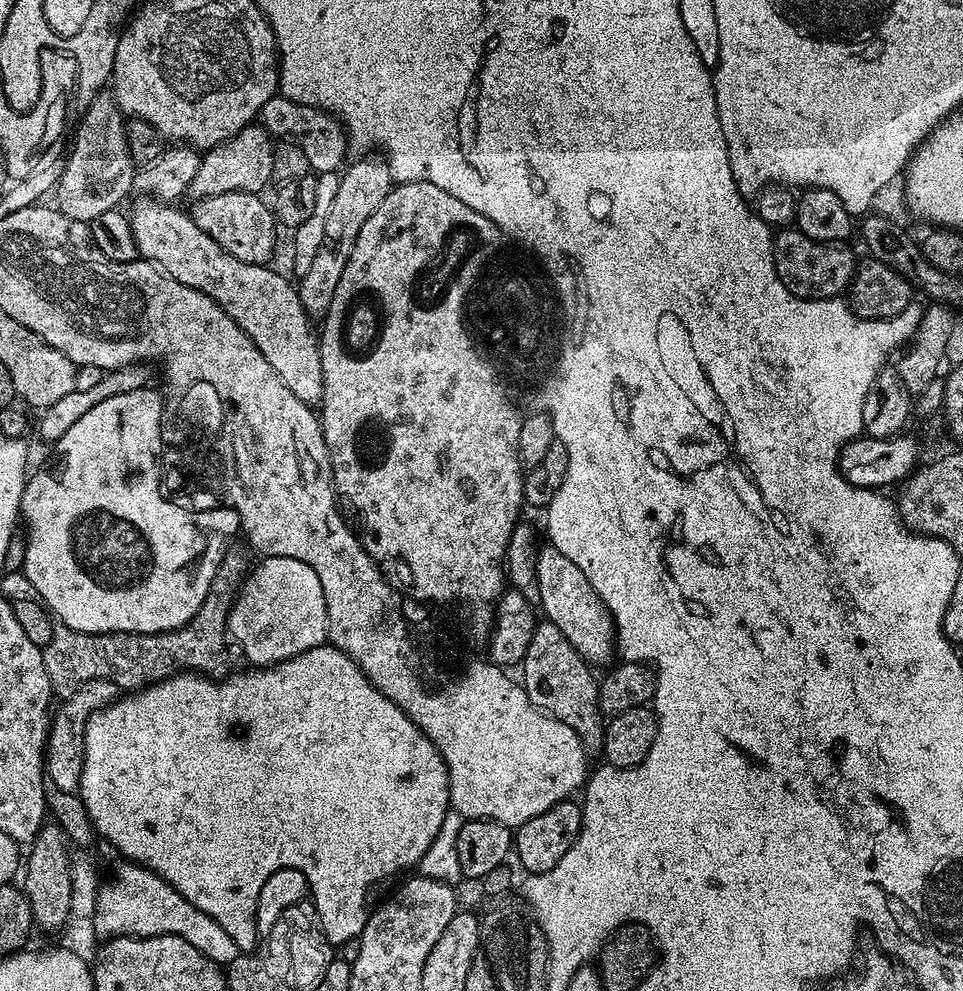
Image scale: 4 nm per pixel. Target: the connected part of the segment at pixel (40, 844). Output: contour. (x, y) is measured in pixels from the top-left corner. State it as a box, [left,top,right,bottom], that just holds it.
[22,822,72,933]

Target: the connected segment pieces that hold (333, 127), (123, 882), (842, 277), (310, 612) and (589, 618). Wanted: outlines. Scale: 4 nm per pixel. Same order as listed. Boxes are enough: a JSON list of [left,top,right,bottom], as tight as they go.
[[258,94,350,173],[93,859,241,966],[772,226,858,300],[228,556,328,666],[536,546,616,665]]

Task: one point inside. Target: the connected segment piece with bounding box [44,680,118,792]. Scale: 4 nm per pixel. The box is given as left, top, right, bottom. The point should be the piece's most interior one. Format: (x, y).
(64, 749)

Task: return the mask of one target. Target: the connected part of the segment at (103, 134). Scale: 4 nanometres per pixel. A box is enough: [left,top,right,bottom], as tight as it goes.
[54,94,138,225]

